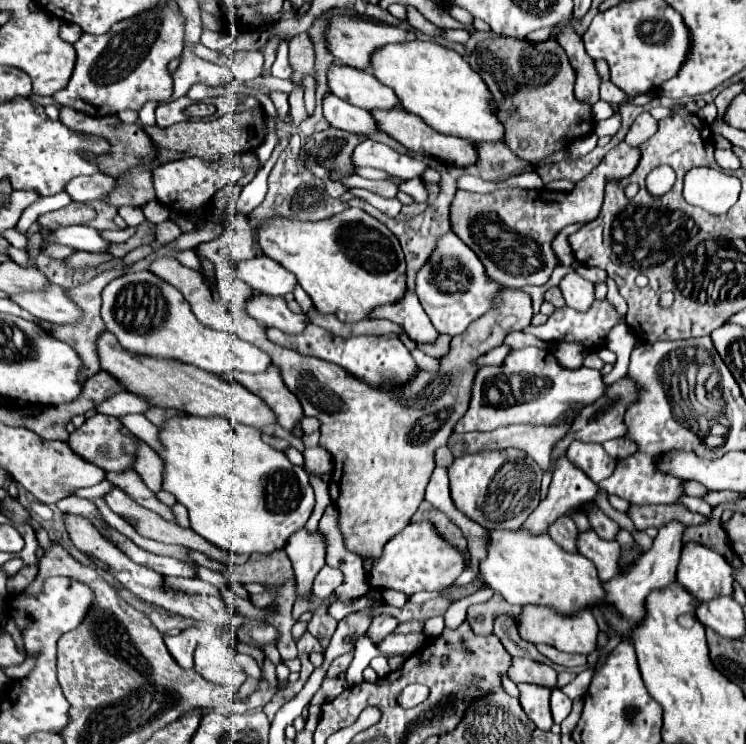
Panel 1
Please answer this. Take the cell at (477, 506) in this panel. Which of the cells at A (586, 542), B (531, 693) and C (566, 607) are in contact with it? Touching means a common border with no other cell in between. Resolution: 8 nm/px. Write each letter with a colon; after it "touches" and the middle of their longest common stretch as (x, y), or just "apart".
A: apart
B: apart
C: touches (504, 528)

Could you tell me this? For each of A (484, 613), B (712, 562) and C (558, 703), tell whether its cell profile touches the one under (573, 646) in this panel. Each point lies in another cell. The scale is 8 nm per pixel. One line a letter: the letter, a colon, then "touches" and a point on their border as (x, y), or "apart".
A: touches (520, 616)
B: apart
C: apart

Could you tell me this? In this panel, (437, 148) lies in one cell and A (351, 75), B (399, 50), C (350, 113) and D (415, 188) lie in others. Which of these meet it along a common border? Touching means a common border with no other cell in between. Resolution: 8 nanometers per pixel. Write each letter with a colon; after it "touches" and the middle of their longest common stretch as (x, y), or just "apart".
A: touches (387, 109)
B: touches (434, 128)
C: touches (375, 121)
D: apart

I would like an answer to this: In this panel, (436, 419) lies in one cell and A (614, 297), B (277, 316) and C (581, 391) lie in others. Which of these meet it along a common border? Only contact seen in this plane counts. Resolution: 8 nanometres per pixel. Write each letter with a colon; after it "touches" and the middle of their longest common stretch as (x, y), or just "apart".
A: apart
B: touches (255, 318)
C: touches (468, 400)

